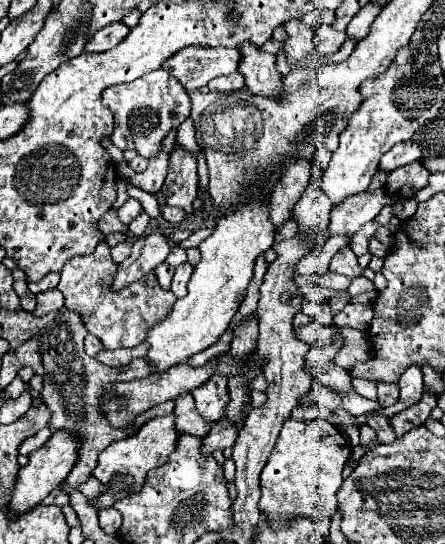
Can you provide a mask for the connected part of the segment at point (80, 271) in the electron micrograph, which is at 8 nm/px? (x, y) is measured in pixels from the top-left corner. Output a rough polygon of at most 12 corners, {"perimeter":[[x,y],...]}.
{"perimeter":[[109,245],[69,259],[57,289],[105,349],[143,343],[175,295],[155,273],[111,291]]}

